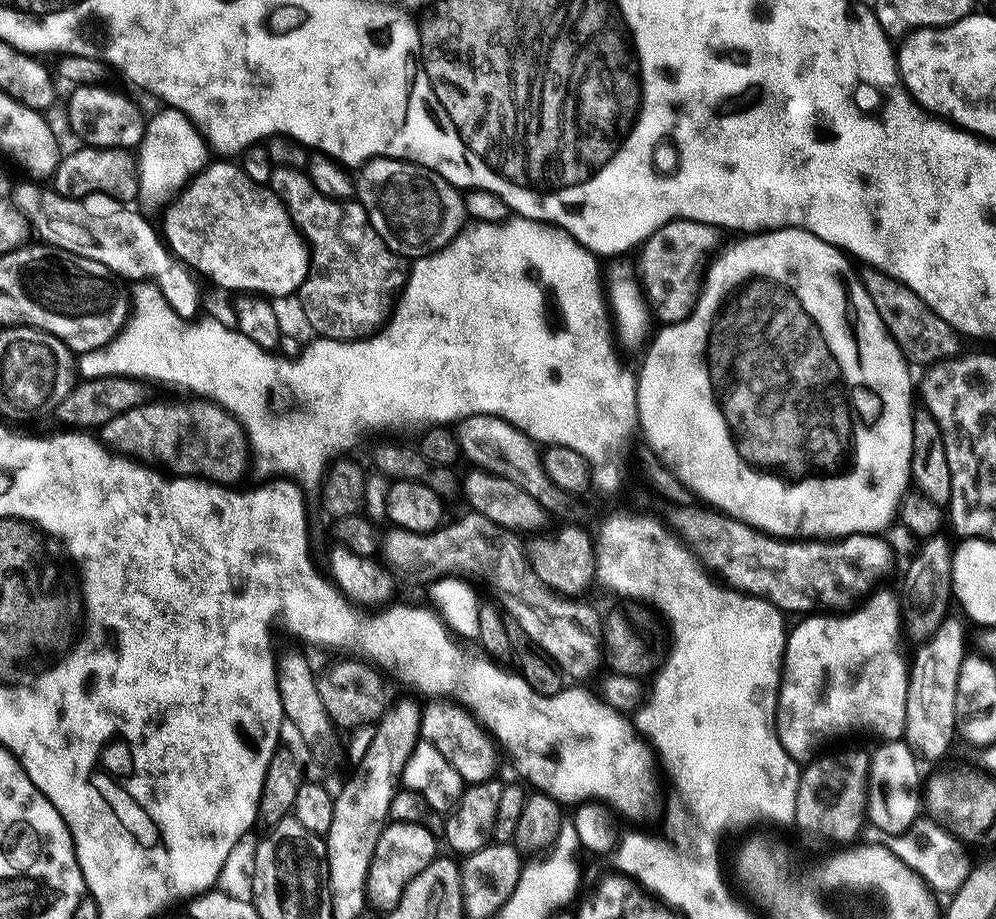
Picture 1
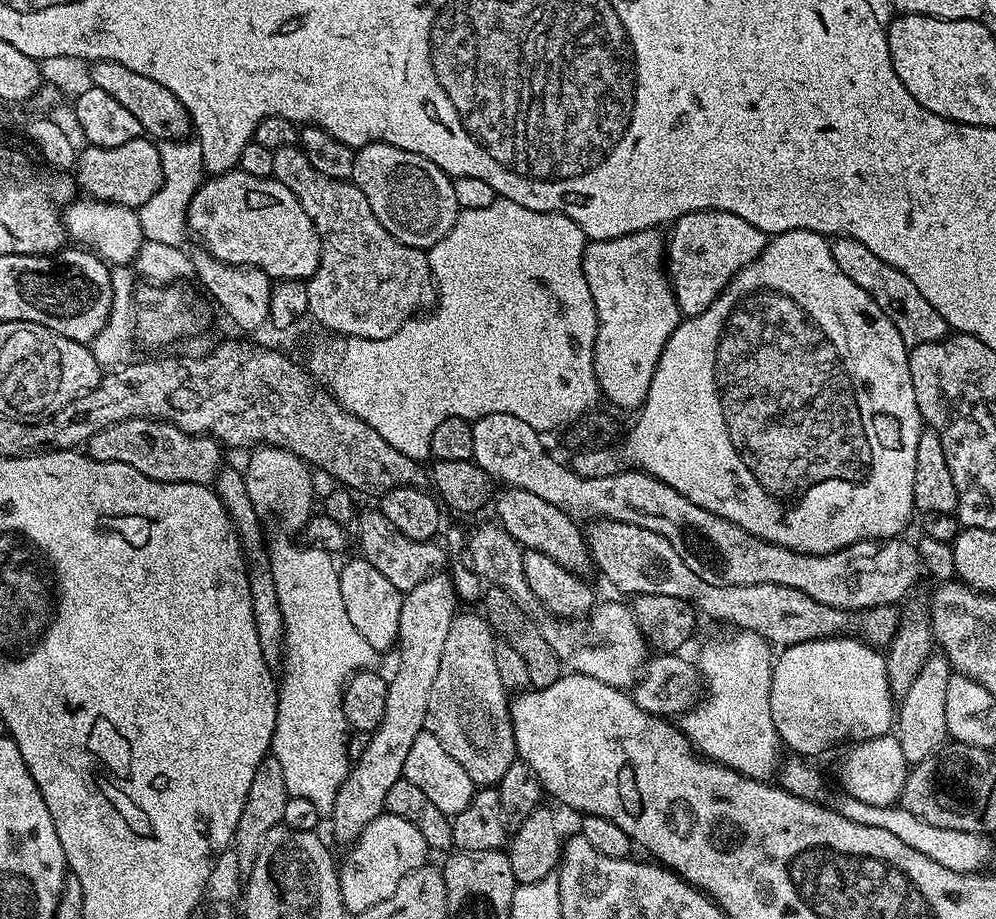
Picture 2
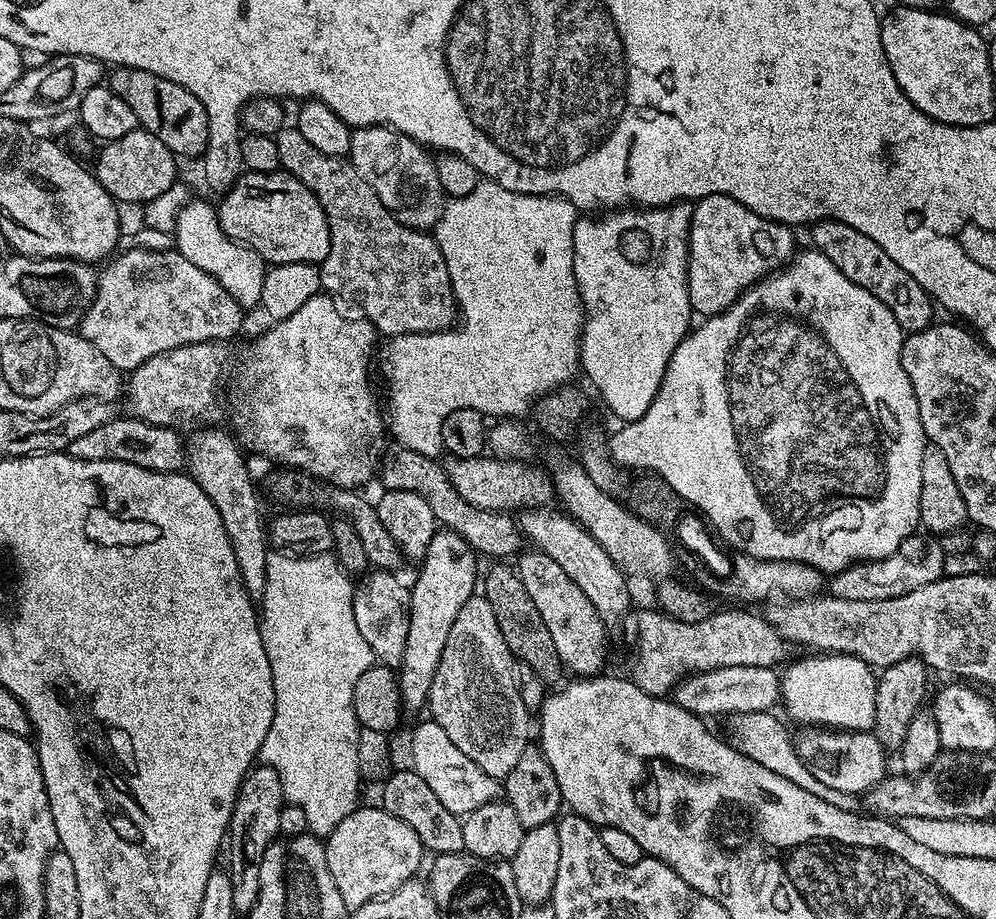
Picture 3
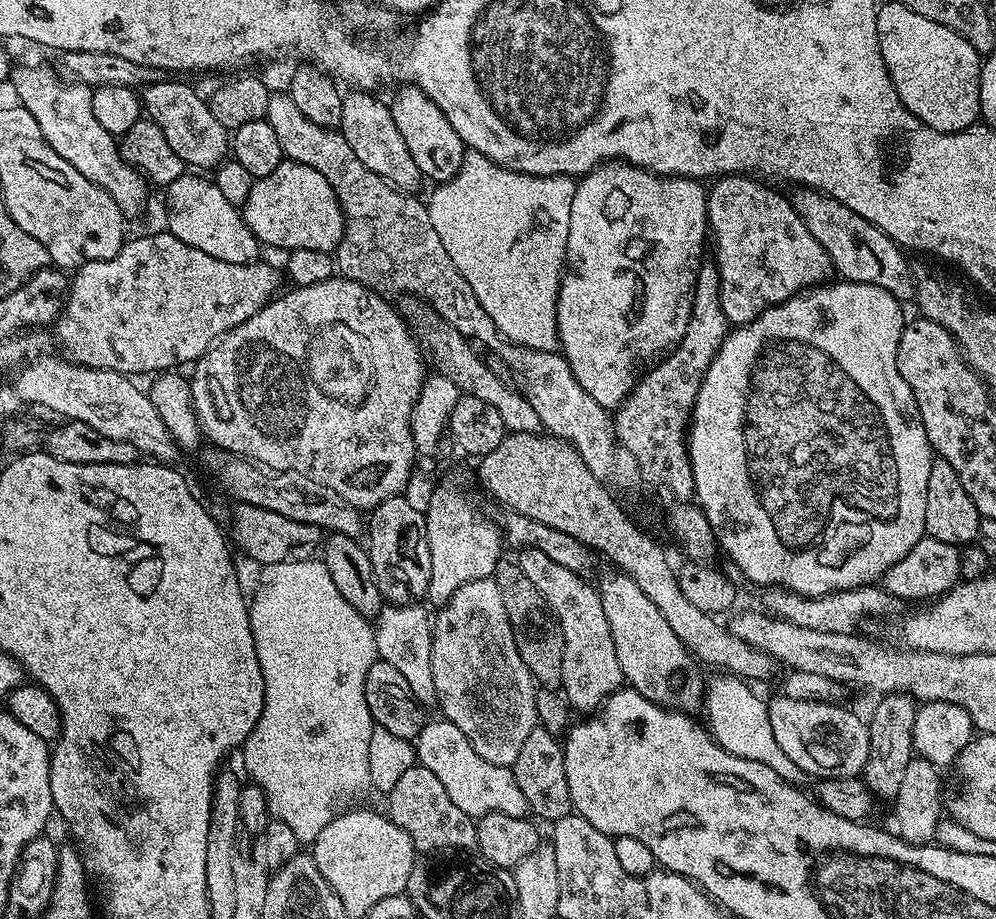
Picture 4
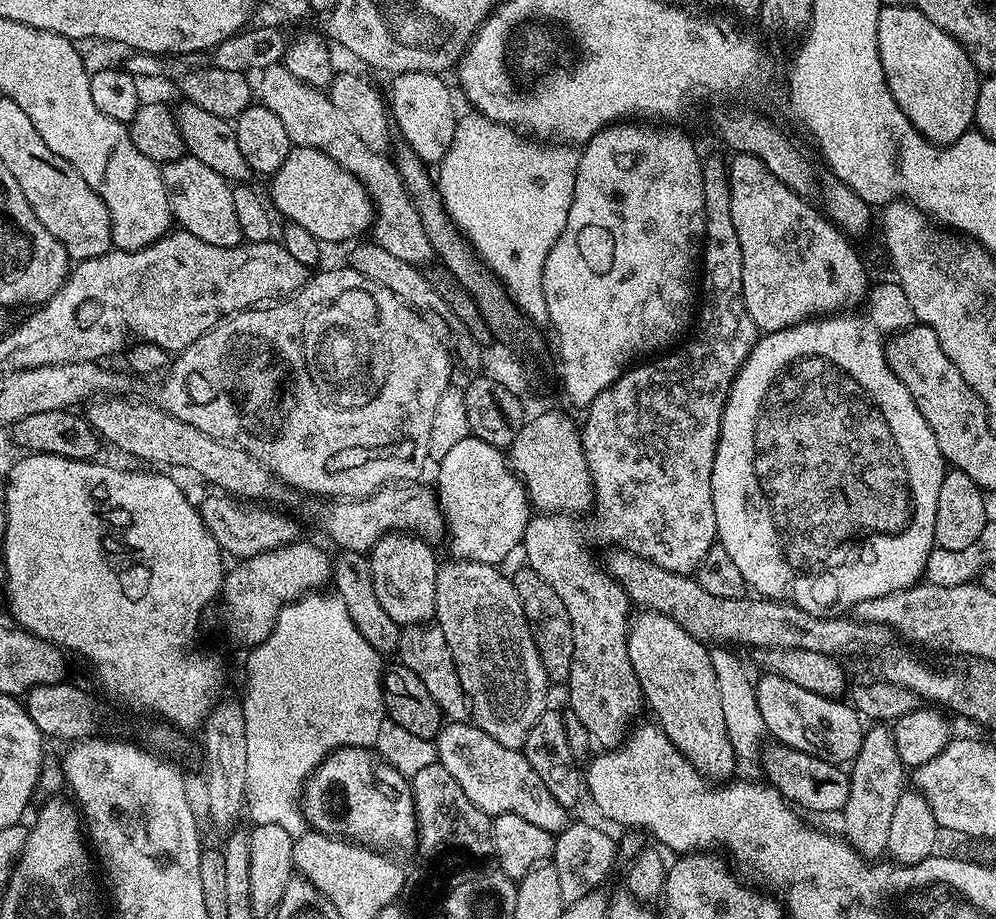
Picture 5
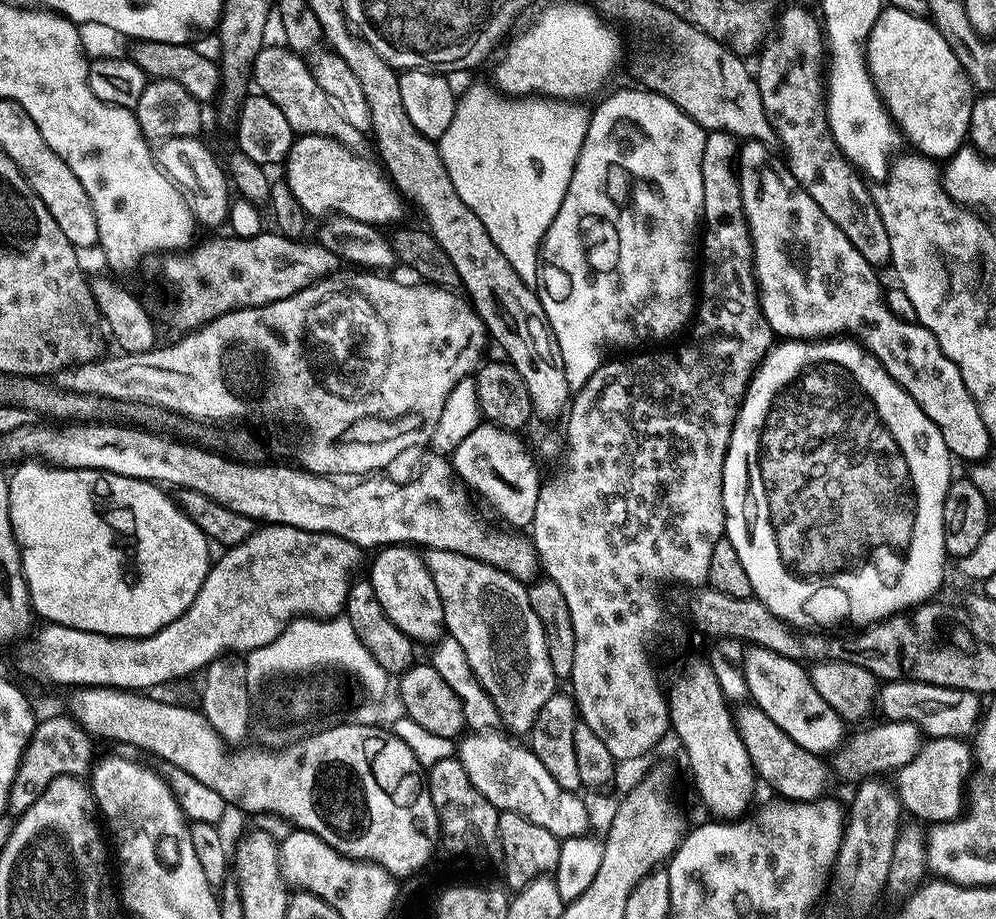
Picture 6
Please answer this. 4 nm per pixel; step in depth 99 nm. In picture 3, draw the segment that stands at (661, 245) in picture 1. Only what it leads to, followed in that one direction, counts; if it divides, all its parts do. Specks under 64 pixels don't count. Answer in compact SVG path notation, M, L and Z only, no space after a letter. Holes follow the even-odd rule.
M726 194L695 201L688 231L688 293L693 313L707 318L725 312L745 290L783 268L797 251L792 232L789 225L768 220Z

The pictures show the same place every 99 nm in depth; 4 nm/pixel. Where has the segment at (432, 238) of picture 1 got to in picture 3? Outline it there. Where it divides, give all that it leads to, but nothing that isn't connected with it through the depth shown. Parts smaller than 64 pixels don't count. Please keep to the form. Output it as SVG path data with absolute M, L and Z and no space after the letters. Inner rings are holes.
M371 124L353 131L347 159L354 170L358 170L362 182L366 182L370 190L378 194L382 206L392 212L392 217L399 224L407 228L432 230L444 212L446 197L442 182L438 182L436 163L427 154L411 136L403 136L401 132L383 124Z

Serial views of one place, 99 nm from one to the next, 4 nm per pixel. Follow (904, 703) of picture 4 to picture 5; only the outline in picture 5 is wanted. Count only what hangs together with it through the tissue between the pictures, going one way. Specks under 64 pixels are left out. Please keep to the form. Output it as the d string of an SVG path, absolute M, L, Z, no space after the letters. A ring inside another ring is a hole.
M873 723L865 731L860 753L851 761L848 798L842 813L843 839L865 858L880 858L887 853L890 821L894 818L894 809L898 807L898 798L906 791L904 772L906 773L906 766L898 754L895 731L887 723Z

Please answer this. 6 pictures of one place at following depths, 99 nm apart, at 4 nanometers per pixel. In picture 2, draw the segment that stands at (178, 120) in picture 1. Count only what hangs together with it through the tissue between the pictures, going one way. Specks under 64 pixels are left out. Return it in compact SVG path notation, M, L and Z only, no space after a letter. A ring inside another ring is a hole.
M165 139L163 143L159 145L162 182L160 189L138 209L140 229L144 231L144 240L181 247L188 225L188 207L206 176L204 159L199 143L195 139Z

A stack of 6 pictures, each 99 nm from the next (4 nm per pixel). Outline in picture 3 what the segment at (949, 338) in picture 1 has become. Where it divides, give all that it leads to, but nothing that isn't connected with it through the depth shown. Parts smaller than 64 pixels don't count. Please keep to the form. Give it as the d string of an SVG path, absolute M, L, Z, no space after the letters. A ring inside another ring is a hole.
M831 218L815 221L810 231L811 247L830 258L830 262L834 262L834 266L838 266L838 270L842 270L842 274L850 278L850 282L874 294L878 302L882 302L886 310L894 314L898 326L904 333L920 332L933 323L932 297L926 294L926 290L922 290L922 286L918 286L918 282L914 282L914 278L910 278L910 274L906 274L906 270L902 270L902 266L898 266L898 262L894 262L894 258L890 258L890 254L886 254L886 250L882 250L882 246L878 246L878 242L874 242L874 238L866 238L862 230L854 230L854 226L846 226L846 222Z

